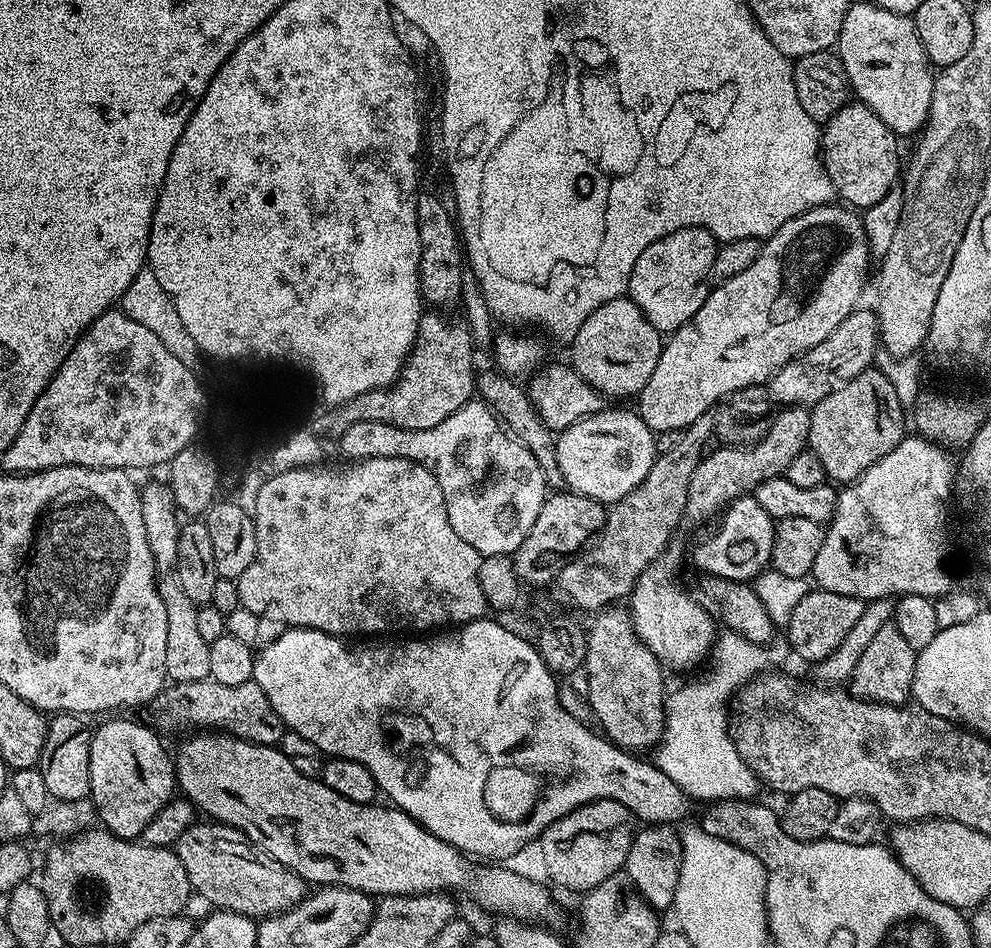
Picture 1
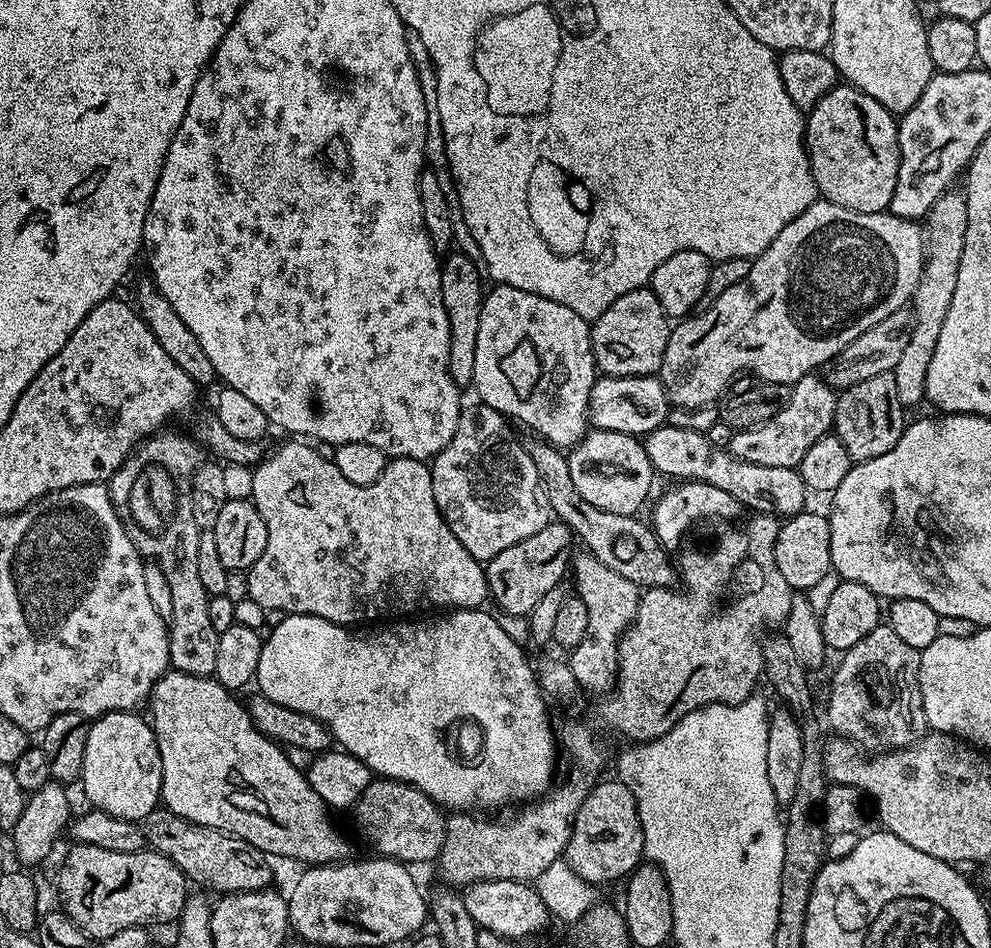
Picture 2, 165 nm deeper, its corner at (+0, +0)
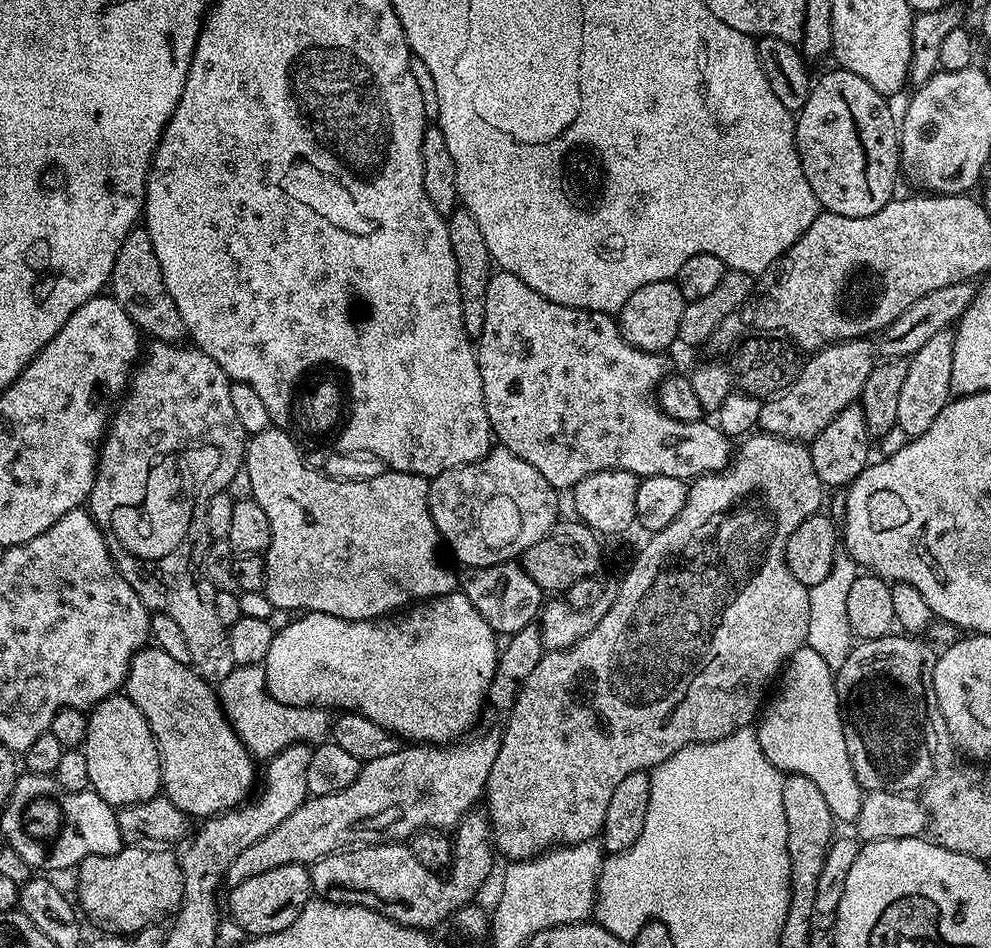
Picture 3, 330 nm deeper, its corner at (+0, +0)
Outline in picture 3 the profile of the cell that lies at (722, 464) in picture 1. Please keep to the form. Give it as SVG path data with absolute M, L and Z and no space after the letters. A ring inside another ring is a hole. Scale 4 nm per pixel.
M871 339L842 340L835 344L827 344L818 352L813 352L803 361L798 378L779 396L765 400L760 406L761 433L770 436L781 436L787 440L811 442L814 437L846 406L857 403L862 386L866 386L866 378L870 378L870 370L874 363L874 344Z

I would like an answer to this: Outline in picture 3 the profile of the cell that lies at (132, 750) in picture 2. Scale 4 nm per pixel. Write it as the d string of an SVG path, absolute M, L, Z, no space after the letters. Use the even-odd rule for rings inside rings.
M127 695L109 696L108 699L91 709L82 751L86 754L86 770L91 791L98 793L113 808L119 810L128 807L129 804L146 802L161 795L160 751L156 745L156 739L152 737L152 731L146 718Z

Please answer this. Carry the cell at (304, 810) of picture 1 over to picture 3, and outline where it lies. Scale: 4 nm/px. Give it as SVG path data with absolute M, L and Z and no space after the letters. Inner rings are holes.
M145 646L132 657L132 665L128 667L126 695L134 702L134 706L138 706L150 726L152 737L156 739L160 751L163 795L174 806L178 806L178 810L182 810L185 816L207 818L238 808L253 795L254 785L258 780L258 764L224 715L217 689L213 685L211 688L194 669L195 667L180 664L175 658L170 658L170 654L166 654L161 648Z

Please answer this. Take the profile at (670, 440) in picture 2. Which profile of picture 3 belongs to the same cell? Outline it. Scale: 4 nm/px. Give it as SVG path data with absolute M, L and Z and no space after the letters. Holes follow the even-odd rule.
M496 270L493 271L490 282L486 286L486 322L482 326L482 334L478 338L475 350L482 378L484 409L488 415L488 424L492 427L493 437L503 447L509 448L511 452L518 454L526 462L530 462L530 466L534 466L534 470L538 470L538 474L542 474L542 478L546 478L546 482L550 482L550 486L554 489L571 490L576 487L578 482L582 482L584 476L611 468L621 468L627 472L633 472L637 478L665 476L688 482L697 476L707 476L710 472L722 472L729 467L734 448L733 445L732 448L728 445L731 444L729 437L725 436L715 423L704 424L705 422L700 420L682 422L670 418L660 410L659 403L654 399L653 393L652 396L648 393L648 388L655 389L664 379L666 375L665 357L655 352L643 352L630 346L630 342L626 342L620 336L617 321L609 313L567 308L558 302L550 302L542 294L530 290L530 286L526 286L526 282L522 282L522 278L514 278L514 274Z

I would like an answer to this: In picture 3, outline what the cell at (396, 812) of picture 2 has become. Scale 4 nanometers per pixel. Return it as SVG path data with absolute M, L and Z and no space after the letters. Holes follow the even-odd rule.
M535 623L511 633L507 640L508 645L499 649L496 673L488 681L486 693L488 708L496 713L488 712L485 716L483 713L463 742L443 746L400 746L395 752L382 754L382 758L363 761L358 778L354 778L346 790L338 794L309 796L298 810L294 810L294 814L290 814L290 818L274 826L270 834L258 838L254 846L242 850L242 854L230 862L224 884L233 889L246 882L246 878L254 878L254 874L262 874L278 866L311 866L336 852L370 848L373 844L408 842L416 833L425 830L455 829L460 819L473 811L483 797L490 766L494 766L494 758L498 758L503 727L520 693L520 685L530 678L534 666L538 666L546 651L544 639L540 637L540 629Z

